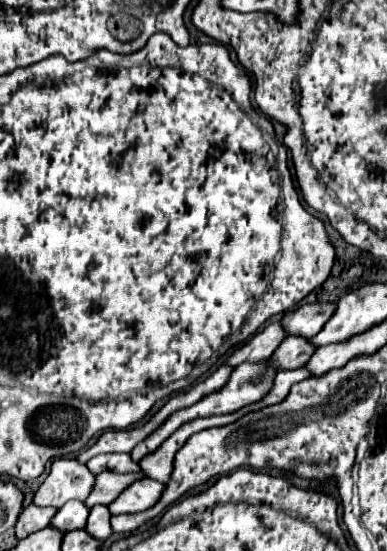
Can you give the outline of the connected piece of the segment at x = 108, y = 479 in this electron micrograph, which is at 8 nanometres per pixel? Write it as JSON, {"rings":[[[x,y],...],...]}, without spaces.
{"rings":[[[101,472],[101,474],[97,474],[97,486],[93,488],[93,494],[89,494],[89,498],[85,500],[85,504],[89,508],[95,506],[95,504],[111,504],[113,500],[117,500],[117,496],[127,486],[131,486],[139,478],[145,478],[145,472],[137,472],[137,474]]]}

